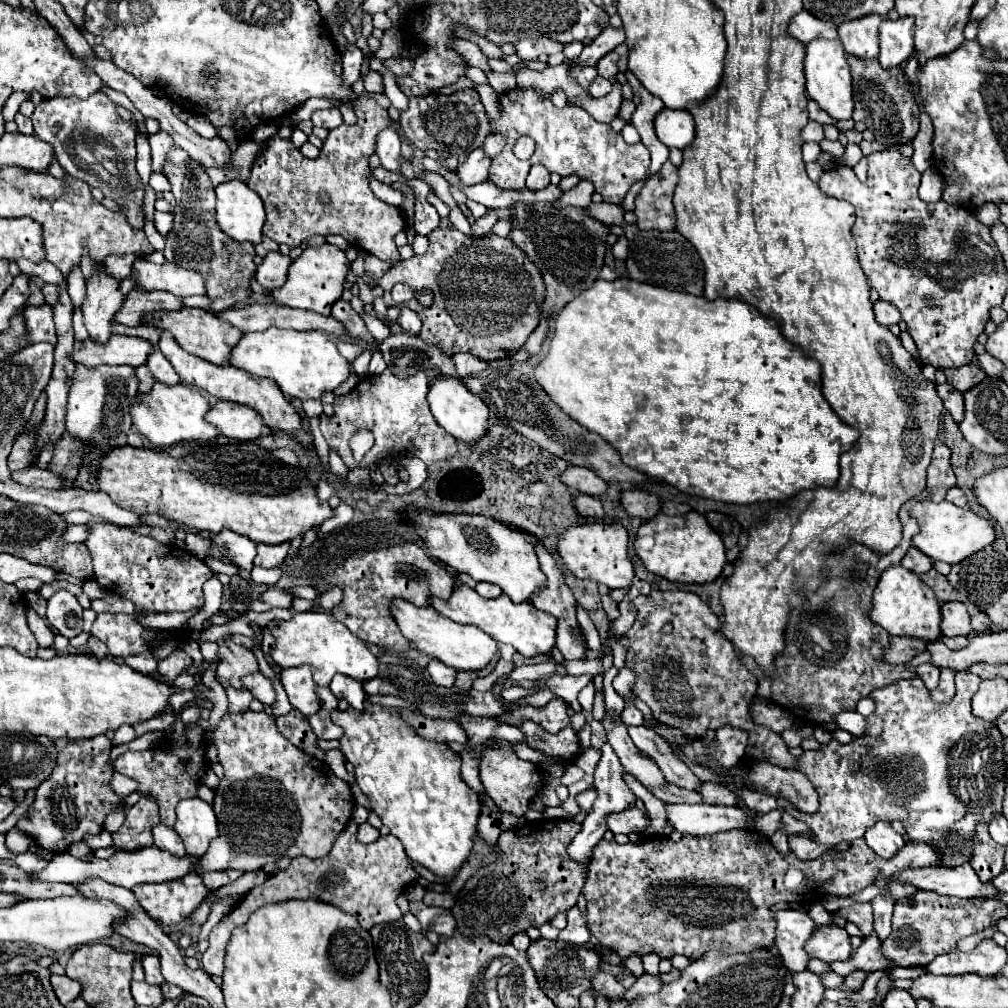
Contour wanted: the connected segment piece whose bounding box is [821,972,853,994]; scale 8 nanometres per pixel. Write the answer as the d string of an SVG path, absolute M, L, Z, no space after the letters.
M827 972L827 974L821 974L821 978L823 978L823 984L825 984L827 988L837 988L837 990L843 990L843 992L847 992L847 994L853 994L851 990L847 990L847 988L843 986L843 982L845 982L843 976L839 976L839 974L835 974L835 972Z

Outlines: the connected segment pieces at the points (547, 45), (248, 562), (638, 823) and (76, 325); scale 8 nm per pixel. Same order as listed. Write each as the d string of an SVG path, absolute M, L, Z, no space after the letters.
M535 38L535 40L515 42L515 52L521 58L539 58L541 54L557 54L561 50L563 50L563 44L553 42L549 38Z
M223 530L221 534L215 534L213 540L217 542L217 546L225 558L229 558L241 570L251 572L257 544L253 544L249 538L237 534L237 532L231 532L231 530Z
M631 806L629 810L615 812L607 816L607 828L613 834L631 834L631 832L641 832L647 826L647 814L643 814L637 806Z
M81 308L79 310L75 310L73 312L73 330L74 330L74 338L77 342L83 342L85 340L85 334L87 334L87 330L85 330L85 325L83 322L83 318L81 318Z

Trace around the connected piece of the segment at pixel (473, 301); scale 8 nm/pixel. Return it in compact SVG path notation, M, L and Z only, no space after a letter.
M445 226L433 230L427 238L429 248L423 256L401 260L381 278L365 272L363 282L381 286L387 306L395 306L389 292L397 282L411 286L413 292L429 288L435 296L429 308L419 302L405 302L401 306L413 310L421 318L423 330L418 336L437 342L449 356L457 352L469 352L481 360L513 356L539 324L541 304L545 300L541 272L509 238L471 238Z

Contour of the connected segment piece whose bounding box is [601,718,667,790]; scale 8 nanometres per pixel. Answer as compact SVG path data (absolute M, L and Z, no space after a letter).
M603 718L601 724L605 726L609 744L617 752L617 756L619 756L619 760L621 760L621 764L623 764L623 768L625 768L627 774L631 774L647 790L665 788L667 786L667 780L665 780L661 768L657 766L657 762L653 758L641 754L641 750L629 738L627 726L621 720Z

